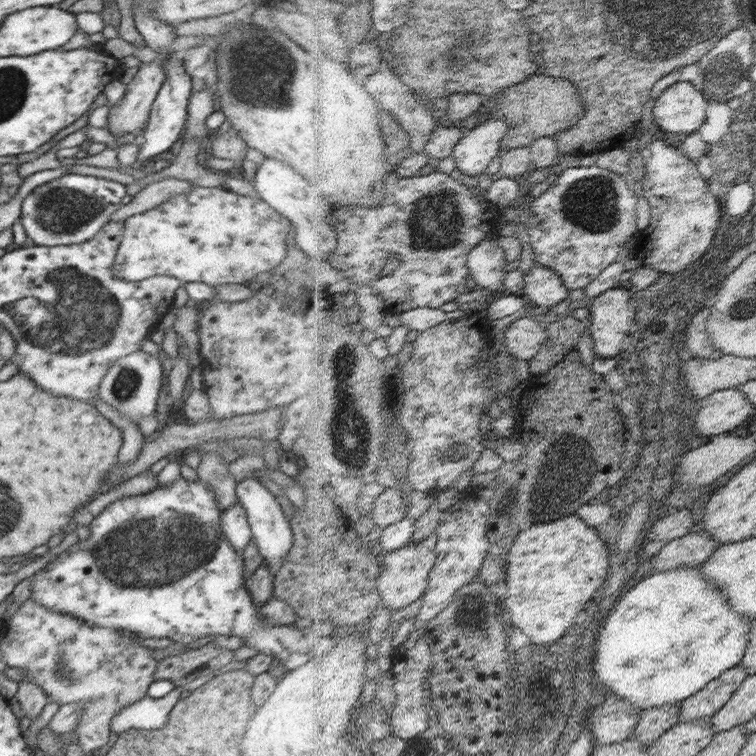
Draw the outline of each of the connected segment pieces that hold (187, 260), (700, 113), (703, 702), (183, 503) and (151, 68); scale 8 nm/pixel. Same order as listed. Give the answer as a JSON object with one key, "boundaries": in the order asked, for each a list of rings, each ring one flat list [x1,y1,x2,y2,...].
{"boundaries":[[[222,186,218,187,192,187,189,191,183,192,179,195,171,196,168,200,161,202,154,208,145,210,144,212,129,216,124,222,123,238,121,239,120,247,116,251,116,257,114,257,114,265,112,265,112,276,116,278,122,278,132,282,138,282,139,280,148,279,155,275,172,276,176,279,180,279,182,283,187,282,203,282,210,286,218,286,219,284,254,284,256,277,259,274,270,271,276,266,282,267,285,264,295,263,295,253,291,244,291,236,296,232,296,228,300,230,300,226,294,226,294,224,282,216,268,203,262,202,260,198,248,197,238,195,232,191,229,191]],[[680,81,670,86,662,96,659,96,657,107,655,108,655,120,663,130,676,132,676,134,692,134,700,130,708,120,708,109,711,101,706,96,704,90,698,90,692,81]],[[743,664,735,666,731,671,726,671,714,683,710,683,704,687,703,691,682,703,680,721,684,723,718,715,749,676,750,674]],[[184,477,173,479,169,485,160,485,147,493,120,498,110,503,101,514,94,518,89,524,90,536,83,541,79,541,79,545,72,546,75,548,74,552,62,553,61,557,56,557,49,565,44,566,43,569,33,575,31,598,34,602,52,612,71,614,88,624,95,624,95,626,101,626,102,628,114,628,115,630,123,628,123,630,138,634,141,638,170,638,173,642,179,642,187,646,190,642,200,640,204,636,214,635,215,638,216,636,237,636,242,638,244,645,276,656,276,660,280,660,279,664,285,665,287,670,304,665,316,642,316,634,305,625,268,624,261,619,259,607,253,603,251,594,245,585,247,578,244,577,242,552,237,551,226,538,222,538,220,517,222,517,223,511,218,507,215,492,210,485,202,481,190,481,184,479]],[[160,58,146,65,142,63,132,81,127,84,124,96,109,110,105,129,112,135,137,132,140,137,164,79,165,70]]]}

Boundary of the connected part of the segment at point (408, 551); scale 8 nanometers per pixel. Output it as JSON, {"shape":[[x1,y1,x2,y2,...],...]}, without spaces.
{"shape":[[437,533,422,543,410,543,404,548,384,555,385,571,380,575,378,588,383,594,384,606,393,612,410,607,417,600,423,598,429,589,432,571,438,563,439,537]]}

